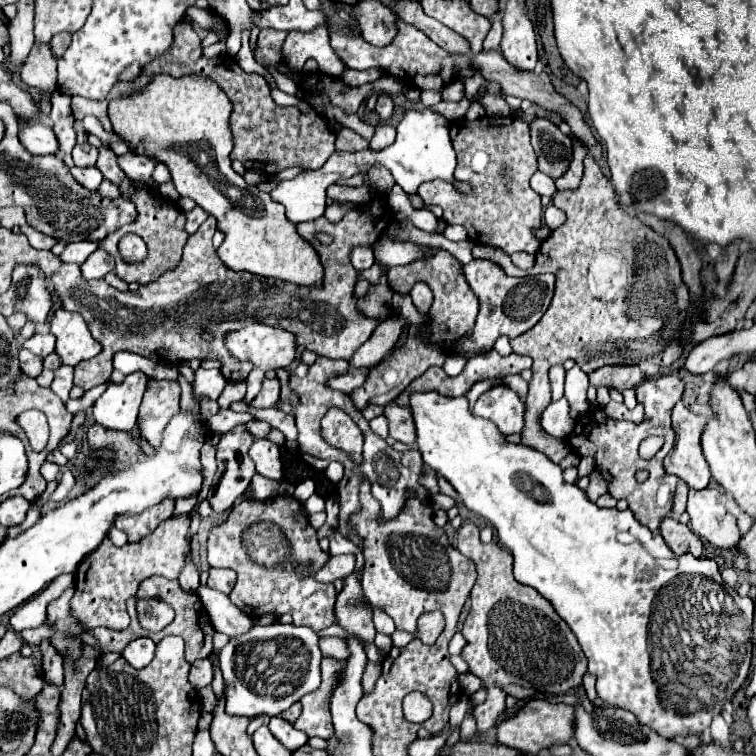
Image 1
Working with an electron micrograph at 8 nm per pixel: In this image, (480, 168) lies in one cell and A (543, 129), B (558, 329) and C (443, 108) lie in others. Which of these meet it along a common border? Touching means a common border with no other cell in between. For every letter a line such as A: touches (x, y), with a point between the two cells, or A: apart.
A: touches (532, 146)
B: touches (537, 248)
C: touches (457, 119)

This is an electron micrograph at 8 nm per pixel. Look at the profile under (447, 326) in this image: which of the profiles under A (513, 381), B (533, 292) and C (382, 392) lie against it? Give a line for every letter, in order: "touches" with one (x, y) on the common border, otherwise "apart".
A: apart
B: touches (478, 307)
C: touches (432, 345)

